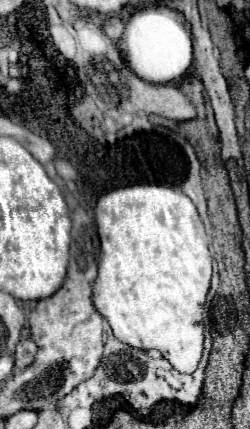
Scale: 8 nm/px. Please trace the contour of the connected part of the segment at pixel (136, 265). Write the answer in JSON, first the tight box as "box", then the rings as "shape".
{"box":[94,184,212,374],"shape":[[[134,184],[100,196],[94,216],[100,236],[100,262],[94,284],[96,310],[108,320],[116,340],[140,350],[156,348],[174,370],[192,374],[202,358],[202,308],[212,276],[208,234],[194,202],[184,192],[176,192],[176,188],[164,184]]]}

